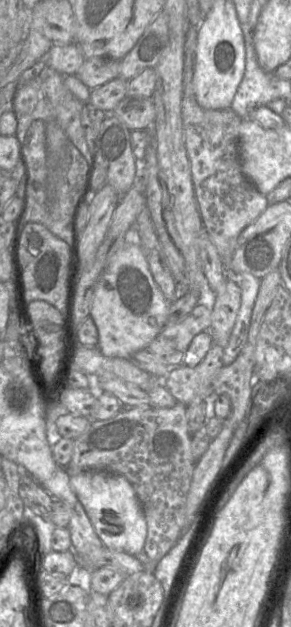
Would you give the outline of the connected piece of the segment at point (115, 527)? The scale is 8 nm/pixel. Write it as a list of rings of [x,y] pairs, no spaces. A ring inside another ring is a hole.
[[[106,471],[71,472],[70,485],[105,547],[134,556],[143,551],[147,536],[145,515],[134,487],[124,476]]]

